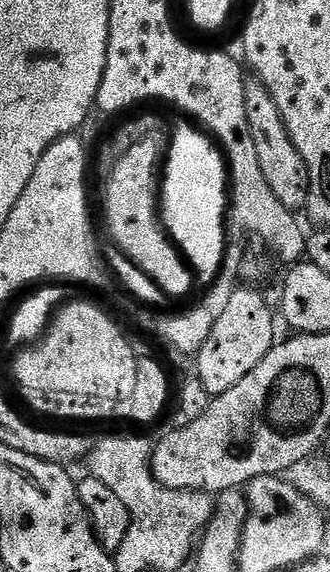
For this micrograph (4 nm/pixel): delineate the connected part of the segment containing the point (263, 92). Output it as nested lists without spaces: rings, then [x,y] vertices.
[[[247,80],[244,104],[248,106],[248,127],[256,143],[256,152],[260,154],[260,168],[264,171],[264,179],[268,179],[268,187],[272,187],[276,199],[280,199],[284,207],[295,211],[305,210],[310,180],[308,171],[304,167],[304,159],[300,159],[300,151],[296,151],[288,135],[280,111],[274,100],[270,98],[270,92],[262,86],[261,81]]]

